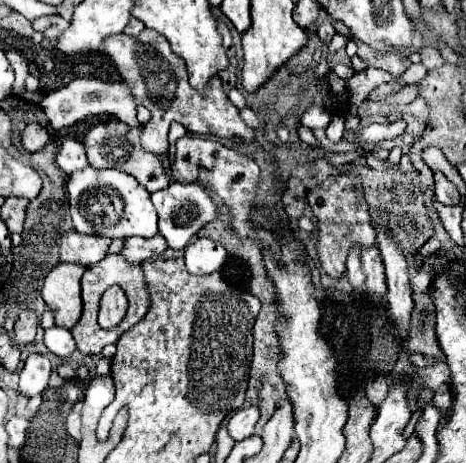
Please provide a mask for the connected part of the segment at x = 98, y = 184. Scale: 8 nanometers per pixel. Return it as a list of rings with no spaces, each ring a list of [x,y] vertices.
[[[88,166],[68,178],[66,190],[72,222],[80,234],[108,238],[150,238],[158,232],[158,216],[150,202],[150,194],[130,174],[120,170],[96,170]]]

